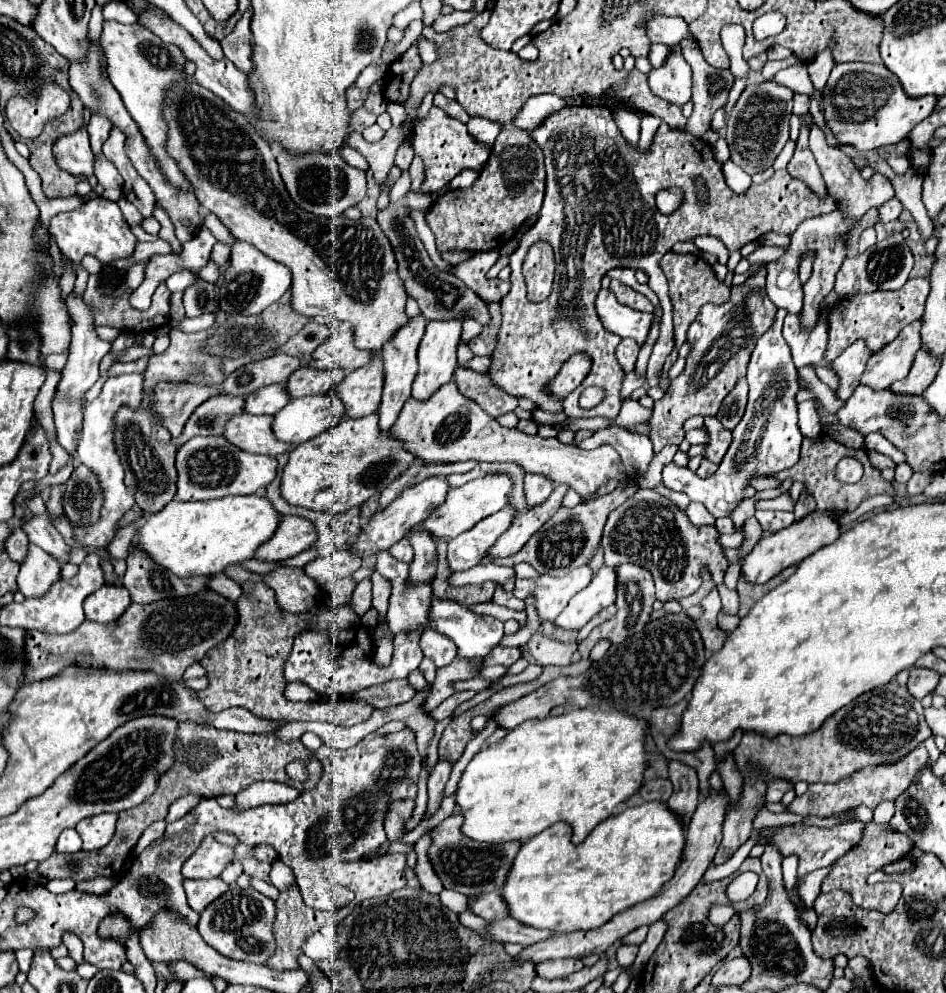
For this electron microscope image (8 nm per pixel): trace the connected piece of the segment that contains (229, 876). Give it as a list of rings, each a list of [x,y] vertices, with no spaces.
[[[233,860],[233,864],[227,864],[227,870],[221,874],[221,878],[227,882],[227,884],[235,884],[235,880],[239,878],[239,874],[243,872],[243,864],[241,860]]]

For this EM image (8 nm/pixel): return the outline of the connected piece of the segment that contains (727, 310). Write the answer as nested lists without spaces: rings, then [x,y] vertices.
[[[765,266],[755,274],[751,276],[745,284],[741,286],[733,286],[731,290],[731,300],[721,304],[721,306],[715,306],[715,304],[705,304],[697,316],[697,320],[691,324],[689,332],[687,332],[687,342],[691,344],[691,352],[687,356],[687,364],[685,364],[685,370],[671,380],[669,384],[669,390],[665,392],[665,396],[655,402],[653,406],[653,414],[649,418],[649,438],[653,442],[653,448],[655,448],[655,454],[661,452],[661,448],[665,444],[681,444],[681,440],[685,438],[685,434],[681,434],[681,426],[687,418],[695,416],[695,414],[701,414],[701,416],[715,416],[723,398],[735,388],[735,382],[745,376],[745,370],[747,370],[747,364],[749,364],[749,356],[755,348],[755,342],[759,340],[759,336],[763,336],[763,332],[767,332],[773,324],[773,318],[775,318],[775,304],[767,298],[765,294]]]

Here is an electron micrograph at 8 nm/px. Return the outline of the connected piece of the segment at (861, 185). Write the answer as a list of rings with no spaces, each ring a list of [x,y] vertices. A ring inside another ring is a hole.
[[[811,122],[811,126],[809,126],[809,148],[815,154],[815,160],[817,160],[817,166],[819,166],[821,174],[823,174],[823,180],[827,184],[827,190],[831,192],[831,196],[835,196],[835,200],[839,202],[839,210],[847,218],[859,218],[869,208],[881,206],[881,204],[885,204],[887,200],[891,200],[895,196],[895,190],[893,190],[893,186],[891,186],[887,176],[877,172],[871,180],[863,180],[861,174],[855,170],[853,162],[841,150],[831,148],[825,142],[825,134],[823,134],[823,130],[815,122]]]

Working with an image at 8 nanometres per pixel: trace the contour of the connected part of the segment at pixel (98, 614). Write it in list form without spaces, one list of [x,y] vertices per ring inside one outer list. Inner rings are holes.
[[[101,586],[99,590],[87,596],[83,610],[87,620],[109,624],[119,620],[123,612],[129,608],[129,604],[129,592],[123,586]]]

